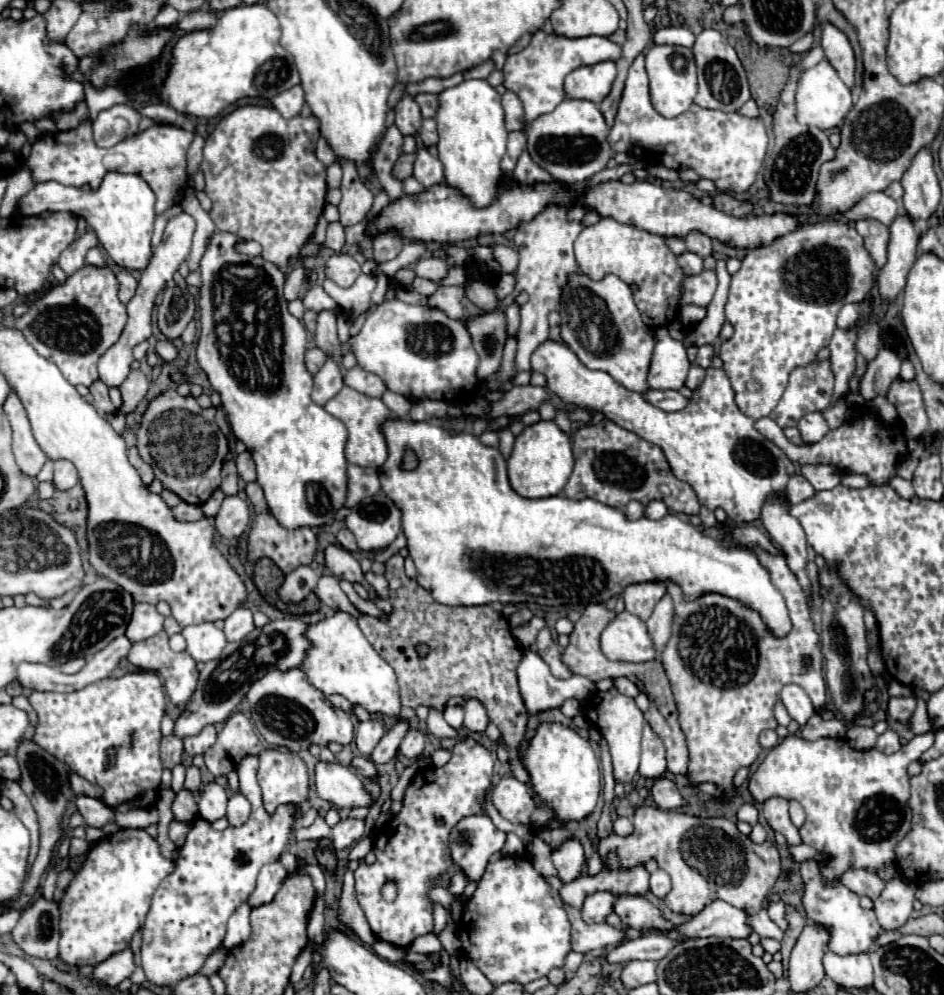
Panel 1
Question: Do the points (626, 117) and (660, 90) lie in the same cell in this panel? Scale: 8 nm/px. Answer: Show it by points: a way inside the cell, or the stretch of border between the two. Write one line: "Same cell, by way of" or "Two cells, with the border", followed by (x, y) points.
Two cells, with the border (644, 54), (645, 69), (647, 70), (650, 85), (650, 100), (653, 107), (663, 117), (667, 119), (678, 118), (694, 102)

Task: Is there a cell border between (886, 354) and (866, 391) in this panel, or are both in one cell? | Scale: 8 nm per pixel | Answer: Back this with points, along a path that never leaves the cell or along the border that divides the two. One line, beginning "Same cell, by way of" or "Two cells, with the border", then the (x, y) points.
Same cell, by way of (870, 376)

